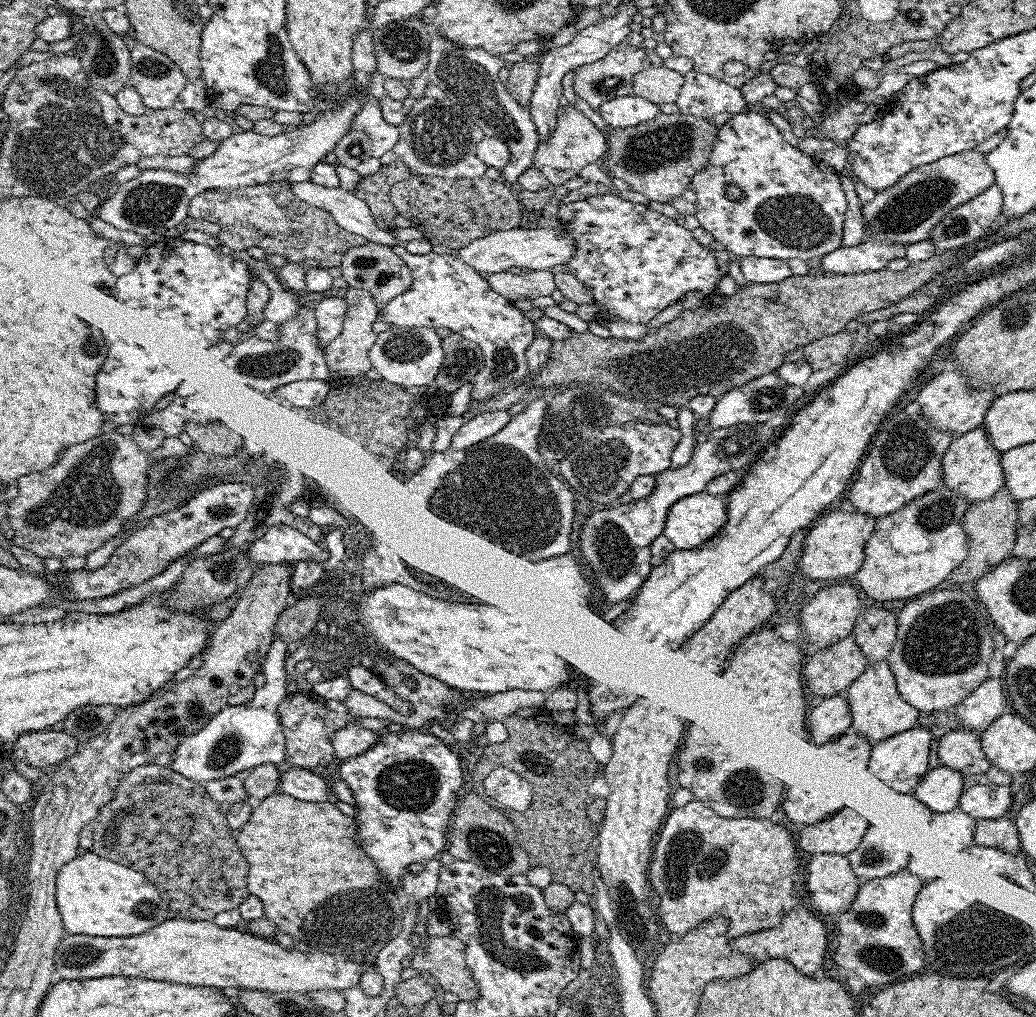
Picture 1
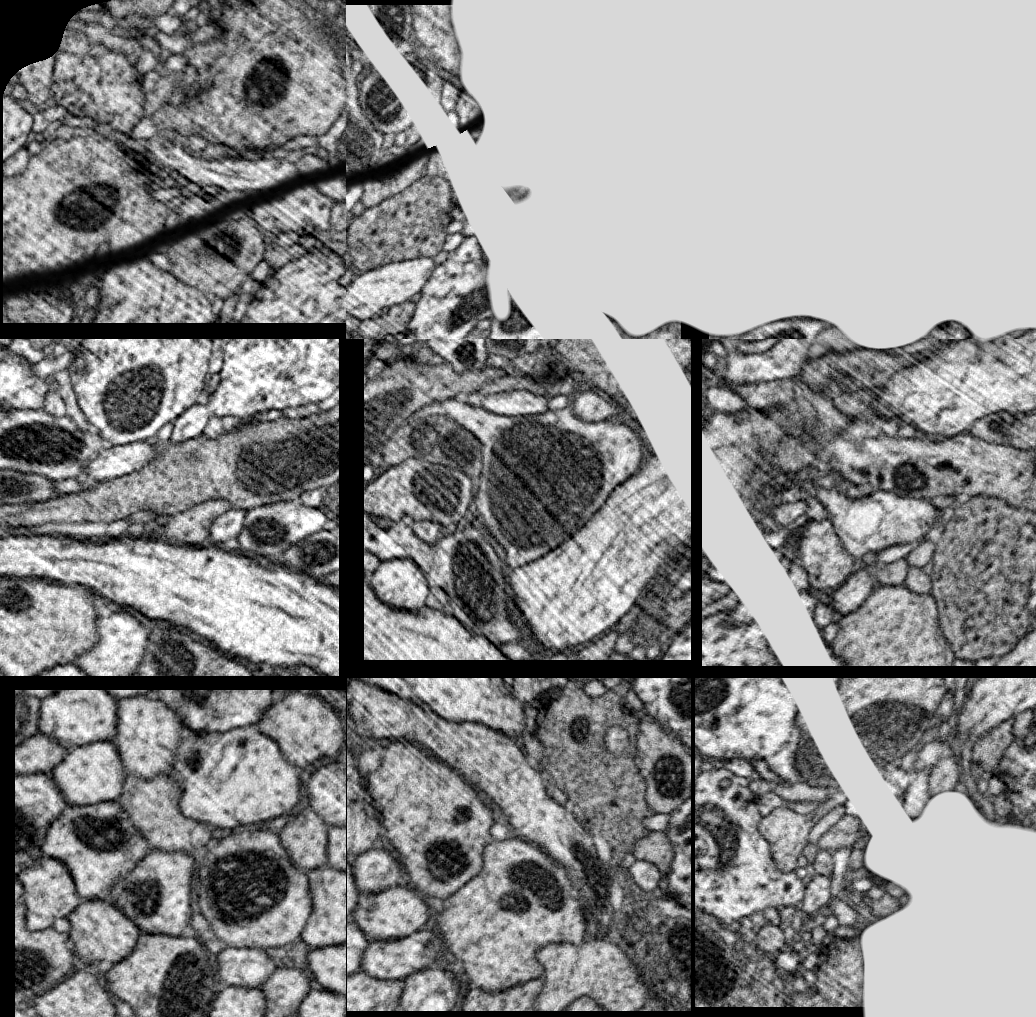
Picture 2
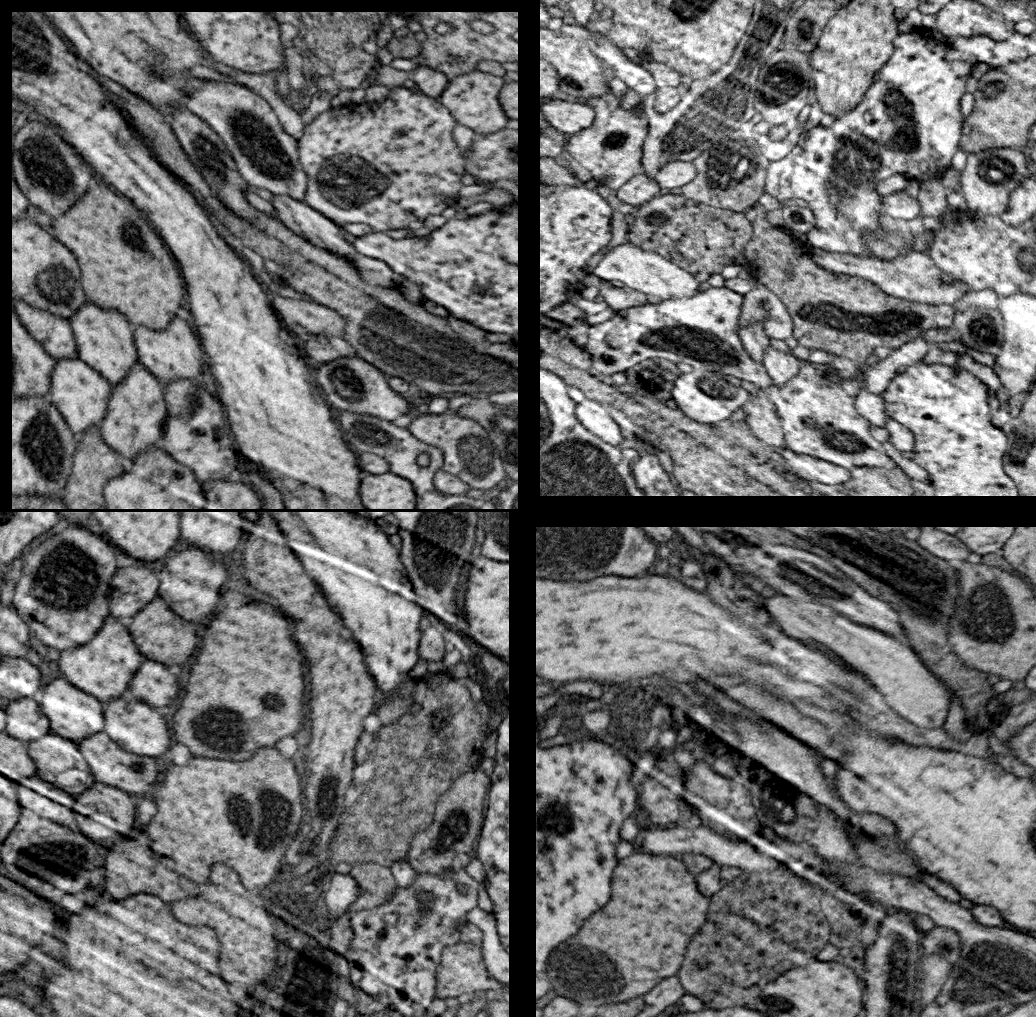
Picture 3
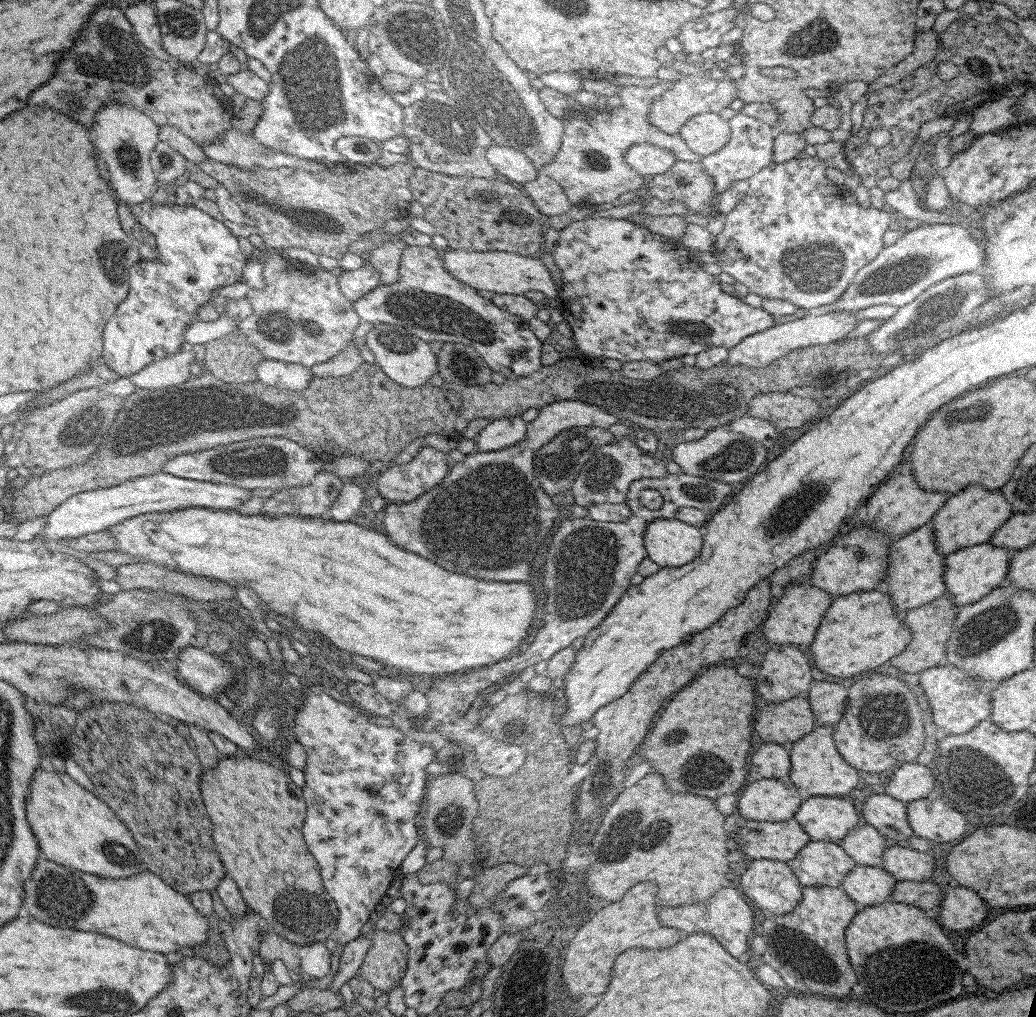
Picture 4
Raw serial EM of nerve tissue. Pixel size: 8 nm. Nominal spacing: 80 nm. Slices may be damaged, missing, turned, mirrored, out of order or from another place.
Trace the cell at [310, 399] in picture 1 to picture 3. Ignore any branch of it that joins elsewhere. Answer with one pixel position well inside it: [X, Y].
[812, 469]

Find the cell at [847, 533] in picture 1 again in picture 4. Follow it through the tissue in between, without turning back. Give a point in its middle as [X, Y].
[794, 620]

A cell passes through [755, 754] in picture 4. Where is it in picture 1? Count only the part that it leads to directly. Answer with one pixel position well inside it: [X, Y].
[826, 723]

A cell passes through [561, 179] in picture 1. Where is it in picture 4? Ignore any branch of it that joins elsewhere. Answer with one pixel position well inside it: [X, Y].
[590, 170]

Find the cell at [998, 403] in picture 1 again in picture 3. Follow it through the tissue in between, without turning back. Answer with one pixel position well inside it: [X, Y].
[106, 340]

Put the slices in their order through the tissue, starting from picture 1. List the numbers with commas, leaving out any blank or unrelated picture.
1, 2, 3, 4

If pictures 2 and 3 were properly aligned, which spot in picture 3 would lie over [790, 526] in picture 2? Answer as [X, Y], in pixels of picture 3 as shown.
[654, 732]

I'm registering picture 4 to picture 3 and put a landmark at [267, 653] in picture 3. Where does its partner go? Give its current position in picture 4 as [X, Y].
[707, 698]

